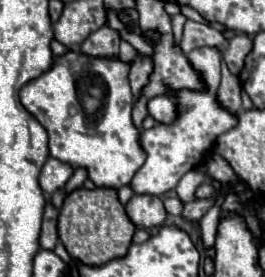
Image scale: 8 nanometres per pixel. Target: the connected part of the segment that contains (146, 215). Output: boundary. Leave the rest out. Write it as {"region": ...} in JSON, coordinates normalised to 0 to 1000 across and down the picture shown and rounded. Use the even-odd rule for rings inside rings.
{"region":[[[509,700],[479,744],[479,780],[494,787],[494,801],[509,816],[532,823],[585,823],[585,816],[615,816],[630,765],[615,751],[615,729],[600,708],[562,708],[562,700]]]}

